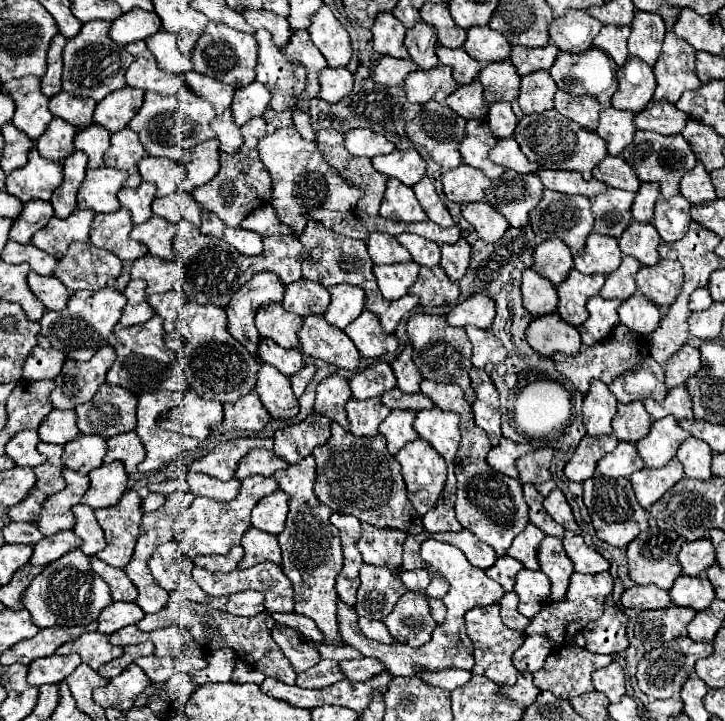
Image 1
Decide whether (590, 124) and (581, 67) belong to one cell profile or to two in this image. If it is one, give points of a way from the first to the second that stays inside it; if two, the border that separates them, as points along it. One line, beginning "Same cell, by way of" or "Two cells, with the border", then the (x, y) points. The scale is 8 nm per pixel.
Two cells, with the border (558, 90), (563, 90), (563, 92), (568, 92), (574, 94), (575, 96), (592, 96), (593, 98), (599, 100), (603, 108)

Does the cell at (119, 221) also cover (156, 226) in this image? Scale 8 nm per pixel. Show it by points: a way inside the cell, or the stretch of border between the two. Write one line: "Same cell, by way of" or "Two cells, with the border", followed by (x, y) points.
Two cells, with the border (134, 225), (130, 237), (137, 240), (137, 242), (145, 244), (149, 249), (149, 253)

